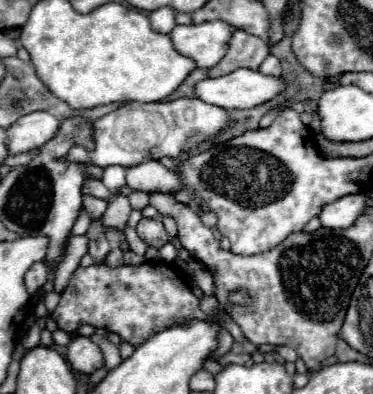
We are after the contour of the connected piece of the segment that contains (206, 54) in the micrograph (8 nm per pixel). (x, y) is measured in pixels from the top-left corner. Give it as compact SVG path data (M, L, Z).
M216 19L200 25L176 25L170 33L176 51L194 59L198 67L214 67L228 51L234 27Z

